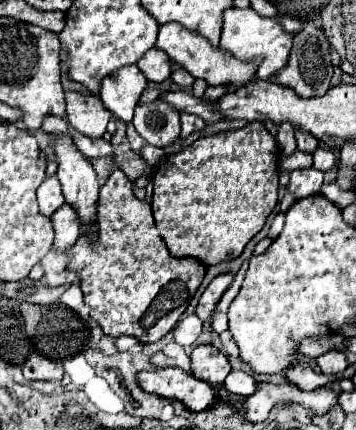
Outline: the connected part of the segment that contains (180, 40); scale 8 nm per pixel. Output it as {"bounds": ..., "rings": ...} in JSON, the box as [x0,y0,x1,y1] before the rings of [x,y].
{"bounds":[155,23,263,91],"rings":[[[165,23],[165,25],[161,25],[155,47],[165,51],[171,57],[171,61],[179,63],[193,77],[207,81],[207,85],[229,85],[231,91],[235,91],[235,89],[251,83],[251,81],[255,81],[257,65],[263,61],[261,57],[255,57],[253,61],[241,61],[241,59],[233,57],[229,51],[213,47],[203,35],[189,31],[183,25],[179,25],[179,23]]]}

